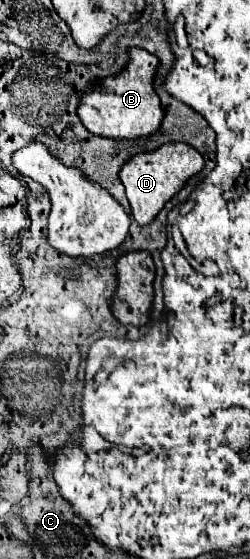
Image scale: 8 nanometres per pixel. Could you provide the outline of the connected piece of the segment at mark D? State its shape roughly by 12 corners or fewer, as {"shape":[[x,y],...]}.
{"shape":[[188,143],[136,153],[120,169],[132,217],[148,225],[204,167]]}

